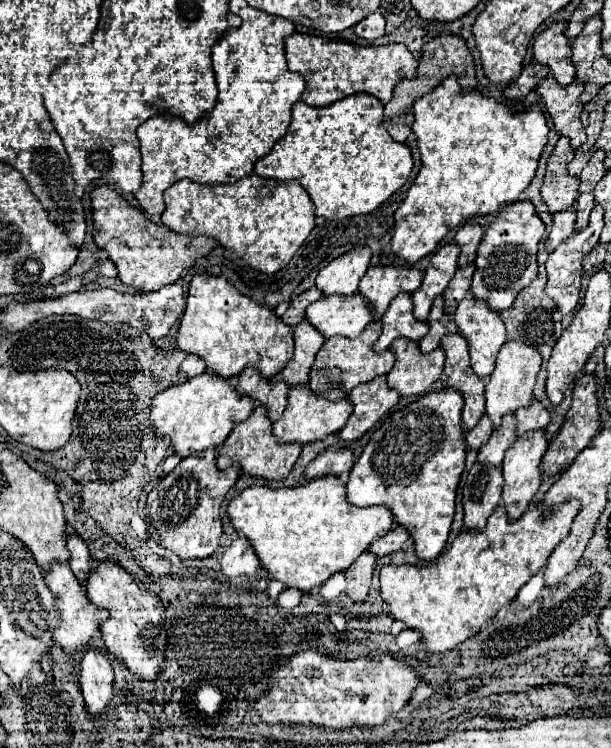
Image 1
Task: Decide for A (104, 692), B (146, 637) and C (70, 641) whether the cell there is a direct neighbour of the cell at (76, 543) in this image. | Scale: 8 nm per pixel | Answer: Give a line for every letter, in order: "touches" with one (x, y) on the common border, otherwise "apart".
A: apart
B: touches (87, 575)
C: touches (75, 575)

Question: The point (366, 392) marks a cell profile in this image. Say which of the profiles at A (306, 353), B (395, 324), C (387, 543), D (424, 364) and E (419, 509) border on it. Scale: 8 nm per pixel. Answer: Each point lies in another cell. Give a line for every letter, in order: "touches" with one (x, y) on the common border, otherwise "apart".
A: apart
B: apart
C: apart
D: touches (391, 387)
E: touches (385, 413)

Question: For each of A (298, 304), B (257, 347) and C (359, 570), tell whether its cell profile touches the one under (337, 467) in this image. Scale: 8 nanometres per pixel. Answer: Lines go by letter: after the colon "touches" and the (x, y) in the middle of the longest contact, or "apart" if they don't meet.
A: apart
B: apart
C: apart

